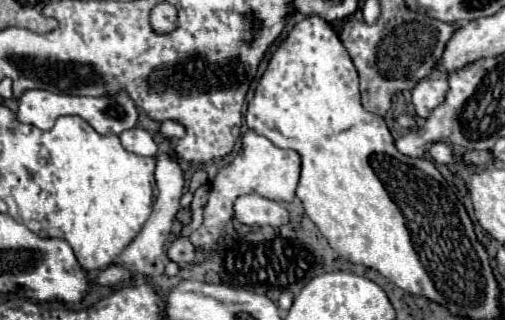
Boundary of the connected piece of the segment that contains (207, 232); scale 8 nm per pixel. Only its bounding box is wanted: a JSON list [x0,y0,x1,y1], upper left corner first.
[190,129,300,249]

